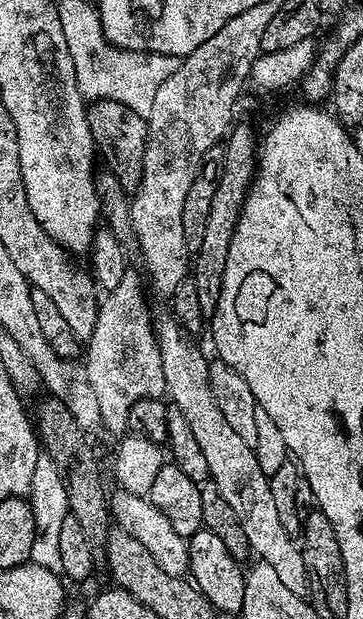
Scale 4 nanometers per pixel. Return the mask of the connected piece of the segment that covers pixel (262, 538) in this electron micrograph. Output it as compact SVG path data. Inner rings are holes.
M167 315L161 321L159 318L155 322L155 327L158 351L162 355L162 375L164 376L164 387L167 396L169 398L172 396L171 404L178 411L182 411L182 419L186 419L190 431L194 431L194 439L198 439L198 447L202 447L202 456L206 459L208 476L218 487L222 499L226 499L226 503L230 503L230 508L234 511L234 515L238 515L239 522L242 524L242 531L246 531L249 550L259 560L270 563L270 567L274 567L274 572L278 574L279 581L288 590L294 591L294 595L307 598L309 592L306 563L300 554L297 538L288 533L286 527L282 527L282 519L278 519L278 511L274 504L274 499L270 495L269 474L264 473L262 467L258 467L255 448L247 444L230 427L229 423L226 423L226 418L217 401L217 390L213 389L212 380L208 374L209 358L204 358L203 351L192 342L195 340L185 332L184 326L180 325L172 315Z

